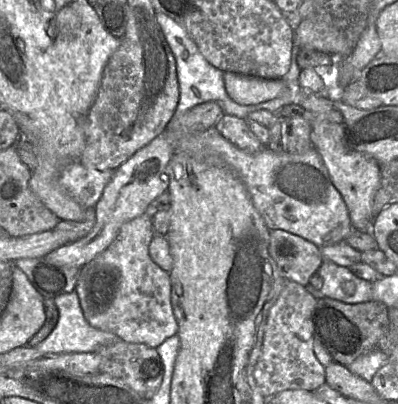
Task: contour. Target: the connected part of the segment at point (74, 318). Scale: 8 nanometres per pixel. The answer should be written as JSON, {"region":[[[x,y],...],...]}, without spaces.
{"region":[[[75,291],[56,297],[54,302],[59,312],[58,322],[49,336],[34,347],[42,355],[97,352],[101,347],[119,340],[115,334],[96,329],[88,324]]]}

